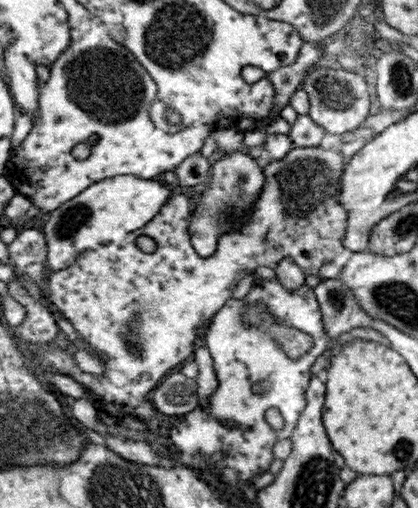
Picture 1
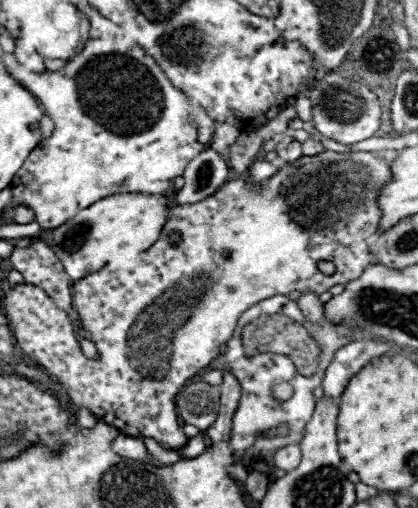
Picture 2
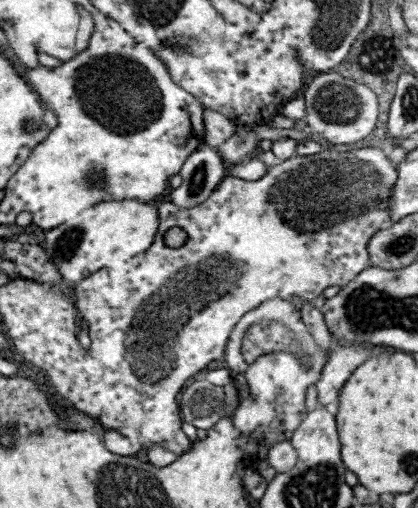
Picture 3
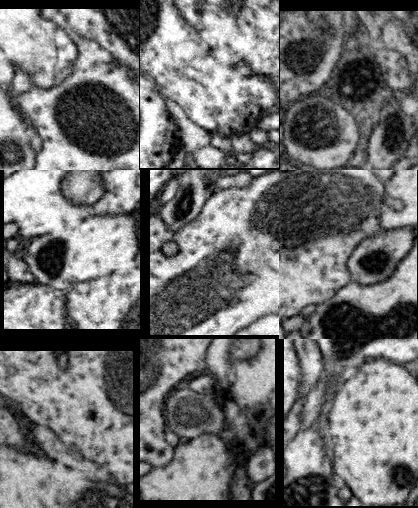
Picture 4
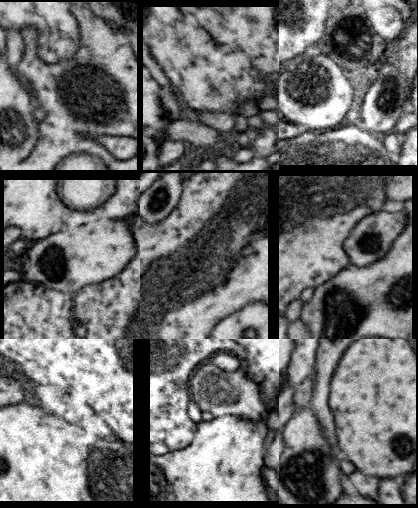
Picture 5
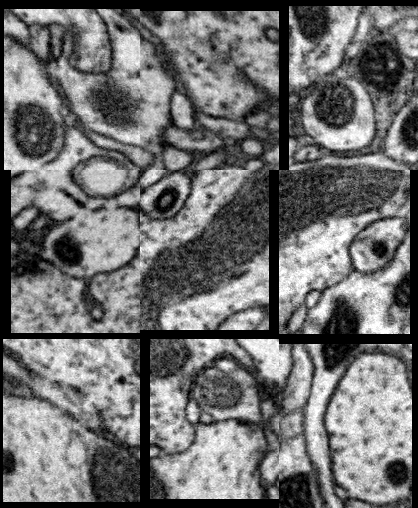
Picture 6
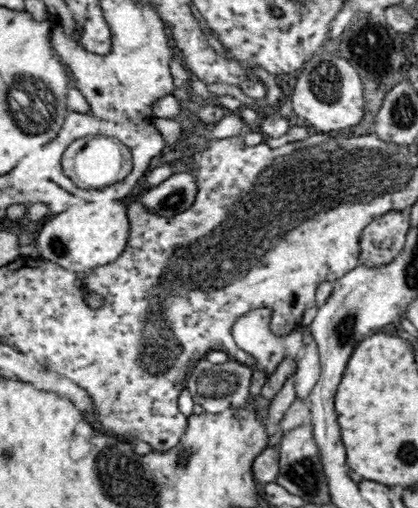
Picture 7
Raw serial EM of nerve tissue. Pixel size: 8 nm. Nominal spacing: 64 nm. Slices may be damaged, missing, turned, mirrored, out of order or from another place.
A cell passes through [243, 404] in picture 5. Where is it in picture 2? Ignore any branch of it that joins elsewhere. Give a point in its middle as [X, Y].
[198, 405]

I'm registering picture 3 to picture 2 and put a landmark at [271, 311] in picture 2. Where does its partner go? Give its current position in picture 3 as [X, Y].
[271, 311]

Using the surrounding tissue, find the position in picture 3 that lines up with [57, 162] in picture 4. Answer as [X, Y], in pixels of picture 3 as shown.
[76, 135]

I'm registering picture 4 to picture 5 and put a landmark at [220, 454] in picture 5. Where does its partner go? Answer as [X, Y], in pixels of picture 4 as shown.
[193, 476]

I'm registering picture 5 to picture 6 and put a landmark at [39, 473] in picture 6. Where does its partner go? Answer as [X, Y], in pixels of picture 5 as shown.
[33, 474]

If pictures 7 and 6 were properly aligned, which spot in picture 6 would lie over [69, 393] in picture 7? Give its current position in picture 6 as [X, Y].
[65, 400]

